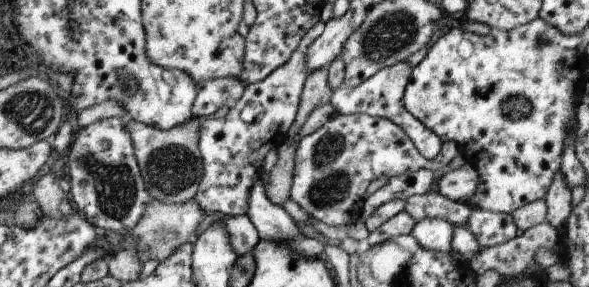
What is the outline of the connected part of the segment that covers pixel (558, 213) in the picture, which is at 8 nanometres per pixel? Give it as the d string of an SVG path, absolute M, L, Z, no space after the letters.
M559 168L555 170L555 174L551 178L551 184L543 196L543 202L546 206L544 222L559 232L565 226L567 214L571 210L571 188L565 186Z

